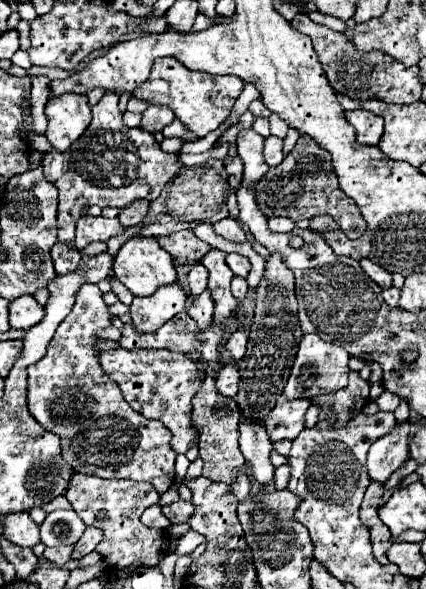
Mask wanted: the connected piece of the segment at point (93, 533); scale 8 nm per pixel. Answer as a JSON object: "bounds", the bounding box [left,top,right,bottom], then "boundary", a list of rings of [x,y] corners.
{"bounds":[72,526,104,560],"boundary":[[[86,526],[86,530],[84,530],[82,538],[80,538],[80,540],[78,540],[78,544],[74,546],[74,554],[72,554],[72,558],[74,558],[74,560],[80,560],[82,556],[90,554],[90,552],[100,544],[102,536],[104,536],[104,534],[102,534],[102,530],[100,530],[100,528]]]}

